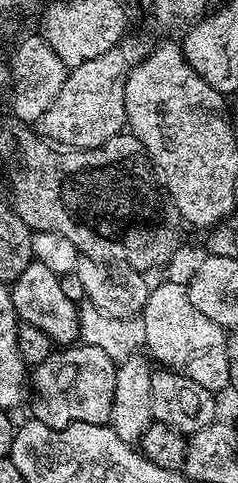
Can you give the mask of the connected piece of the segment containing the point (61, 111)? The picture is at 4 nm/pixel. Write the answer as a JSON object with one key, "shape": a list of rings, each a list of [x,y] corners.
{"shape":[[[127,33],[109,53],[101,53],[101,57],[93,57],[93,61],[70,68],[61,93],[57,93],[53,105],[45,109],[38,121],[39,134],[67,149],[96,147],[120,134],[127,127],[125,81],[129,81],[129,73],[145,58],[148,50],[148,43]]]}

